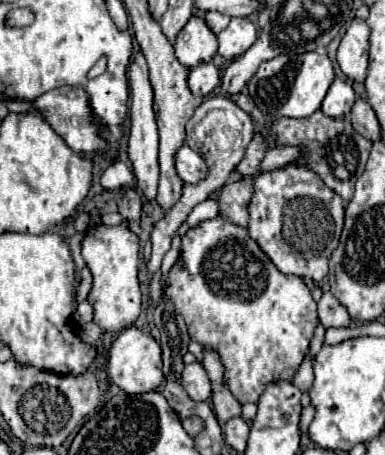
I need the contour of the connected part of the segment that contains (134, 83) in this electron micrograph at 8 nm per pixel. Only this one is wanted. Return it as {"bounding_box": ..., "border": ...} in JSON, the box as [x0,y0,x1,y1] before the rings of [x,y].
{"bounding_box":[129,51,159,201],"border":[[[137,51],[131,65],[129,65],[129,87],[131,87],[131,133],[129,133],[129,159],[133,163],[133,173],[137,177],[137,189],[143,191],[143,197],[149,201],[155,199],[157,181],[159,181],[159,131],[155,123],[155,111],[153,111],[153,87],[149,81],[149,67],[143,59],[143,53]]]}

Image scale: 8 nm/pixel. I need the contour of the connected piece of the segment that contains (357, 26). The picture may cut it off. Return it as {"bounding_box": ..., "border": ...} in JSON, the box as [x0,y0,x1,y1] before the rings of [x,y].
{"bounding_box":[337,19,369,83],"border":[[[353,19],[353,23],[347,27],[347,33],[341,39],[339,51],[337,51],[337,63],[341,71],[353,81],[353,83],[365,83],[367,71],[369,71],[369,29],[365,21]]]}

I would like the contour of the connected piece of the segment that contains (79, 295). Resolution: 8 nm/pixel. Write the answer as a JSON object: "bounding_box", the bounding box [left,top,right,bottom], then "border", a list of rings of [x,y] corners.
{"bounding_box":[75,266,92,303],"border":[[[85,266],[81,271],[81,280],[79,280],[77,289],[75,291],[75,300],[77,303],[81,303],[81,301],[84,301],[88,297],[92,287],[92,282],[92,274],[88,267]]]}

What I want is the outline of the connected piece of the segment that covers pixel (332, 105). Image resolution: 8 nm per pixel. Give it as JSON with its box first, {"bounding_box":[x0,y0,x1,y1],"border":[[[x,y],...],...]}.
{"bounding_box":[321,79,357,119],"border":[[[335,79],[333,85],[329,87],[327,97],[323,99],[321,111],[335,119],[347,117],[351,113],[351,107],[355,105],[355,99],[357,99],[357,95],[355,95],[351,83],[347,83],[343,79]]]}

